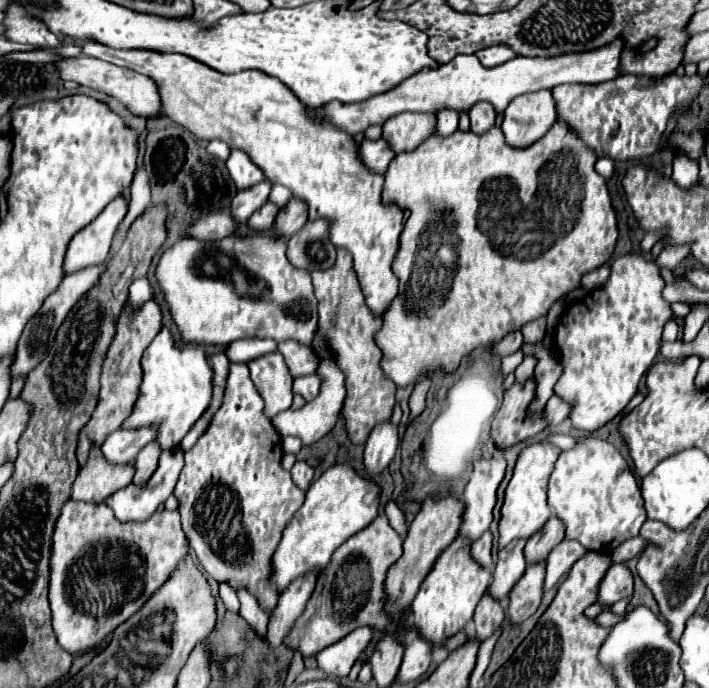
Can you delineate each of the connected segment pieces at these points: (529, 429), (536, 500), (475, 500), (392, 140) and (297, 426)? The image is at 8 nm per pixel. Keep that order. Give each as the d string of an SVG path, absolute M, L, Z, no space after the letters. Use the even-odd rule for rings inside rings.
M527 380L525 384L513 384L503 398L499 412L495 414L493 428L489 432L491 442L499 452L507 450L509 446L523 442L527 438L537 436L547 428L543 414L527 416L527 404L531 402L535 392L535 382Z
M545 442L529 444L527 448L521 450L513 476L505 488L505 502L503 502L501 520L499 520L499 548L505 548L515 538L521 538L521 540L531 538L549 520L551 510L547 506L547 480L559 452L561 452L559 448L549 446Z
M477 460L471 472L471 478L463 492L463 520L459 528L459 536L467 538L469 544L477 540L493 520L495 492L499 482L505 476L505 460Z
M399 114L389 118L383 124L383 134L381 138L389 142L389 148L395 154L407 152L417 148L425 138L433 134L435 126L435 114Z
M319 362L317 374L321 376L321 392L315 400L311 400L301 410L283 410L281 414L273 416L273 426L277 428L277 432L281 436L287 436L287 434L299 436L303 440L303 444L307 444L307 446L317 442L319 438L323 438L333 428L333 424L339 420L339 412L341 412L343 398L345 398L345 376L335 366L335 362Z

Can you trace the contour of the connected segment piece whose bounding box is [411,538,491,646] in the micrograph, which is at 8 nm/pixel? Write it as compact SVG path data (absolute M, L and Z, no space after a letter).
M457 538L435 562L427 578L423 580L413 604L413 624L421 638L429 640L433 646L441 646L447 638L457 634L471 618L477 602L483 598L491 580L491 572L481 568L471 556L469 546L463 538Z

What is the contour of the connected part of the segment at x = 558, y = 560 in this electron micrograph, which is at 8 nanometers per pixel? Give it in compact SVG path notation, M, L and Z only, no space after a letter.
M563 540L559 546L555 546L545 564L545 590L551 590L585 552L587 550L577 540Z

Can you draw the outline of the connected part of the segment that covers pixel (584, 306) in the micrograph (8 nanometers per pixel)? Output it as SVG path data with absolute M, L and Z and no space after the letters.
M677 246L663 250L651 262L633 254L621 256L611 264L611 276L601 288L589 292L581 300L571 300L565 306L553 336L553 346L557 346L557 360L563 366L563 374L557 380L555 394L571 405L569 417L573 427L587 432L597 430L607 420L615 418L621 412L621 408L637 394L641 376L649 370L659 352L663 326L669 318L673 318L669 304L661 298L661 290L665 288L661 268L677 266L687 254L689 254L687 246Z

